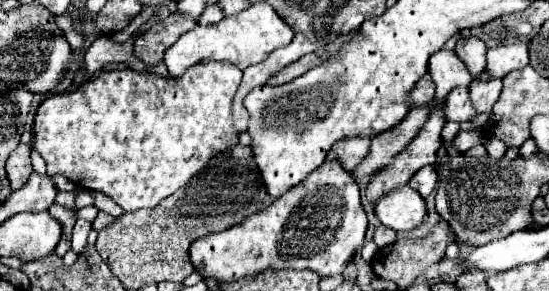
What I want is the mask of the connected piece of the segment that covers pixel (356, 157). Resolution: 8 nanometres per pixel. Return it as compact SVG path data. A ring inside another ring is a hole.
M345 137L331 147L329 159L339 159L347 171L353 171L369 155L369 137Z

